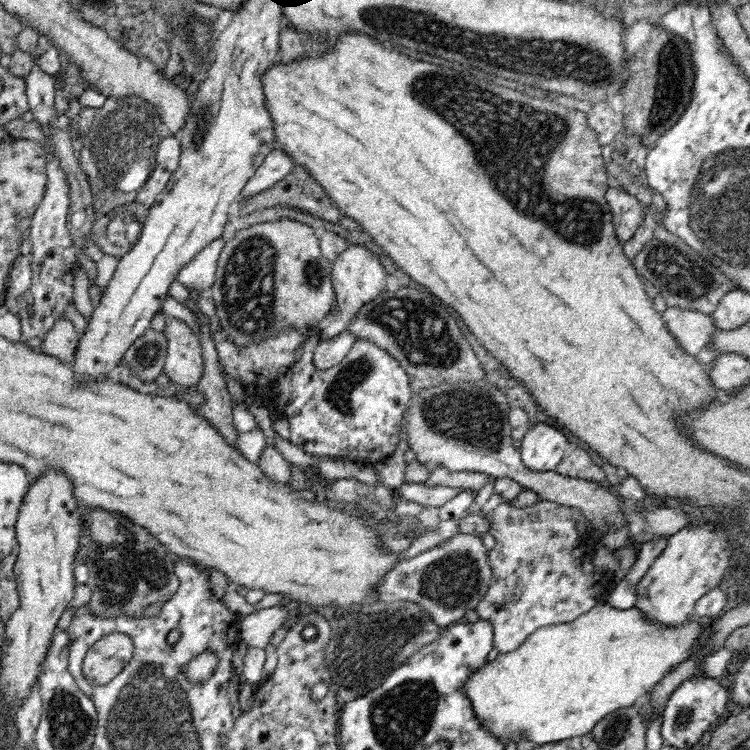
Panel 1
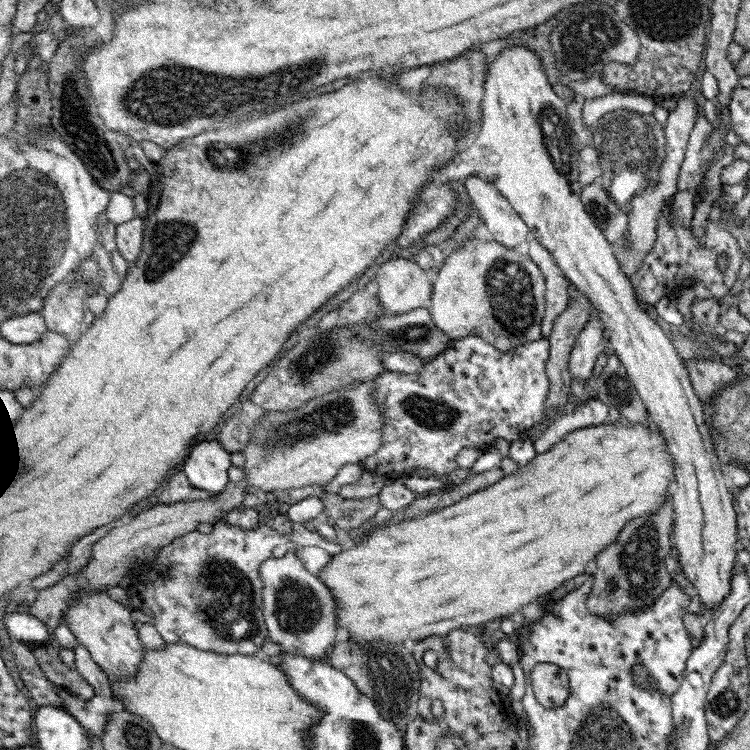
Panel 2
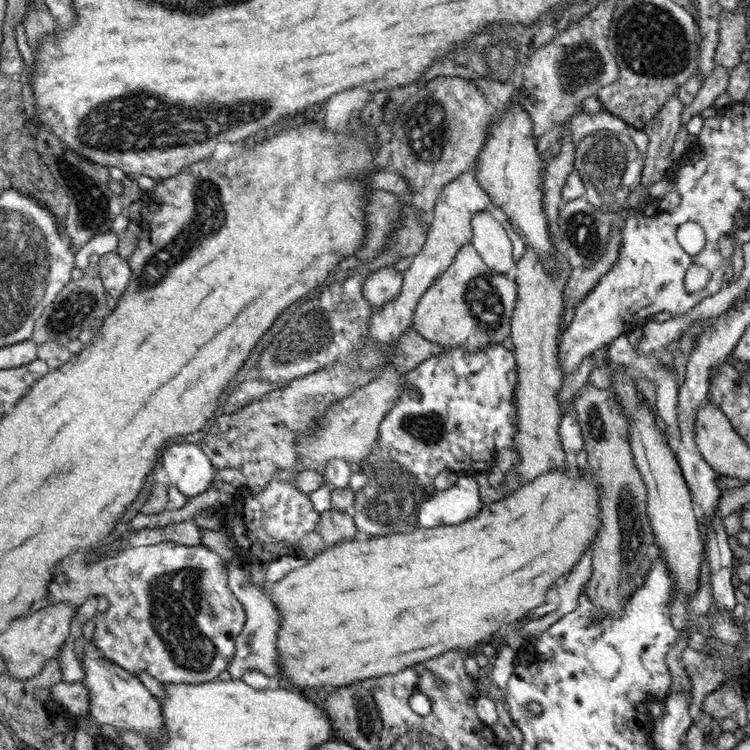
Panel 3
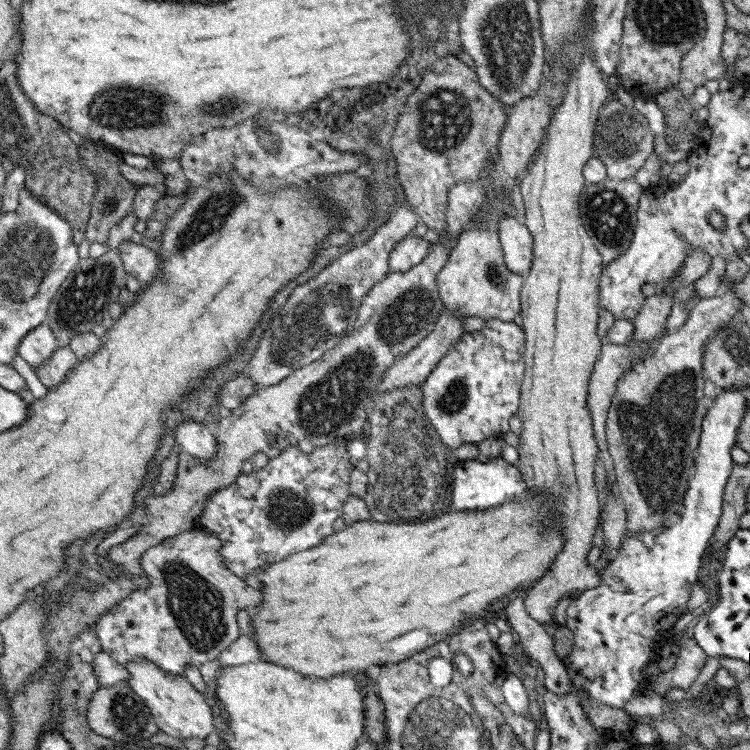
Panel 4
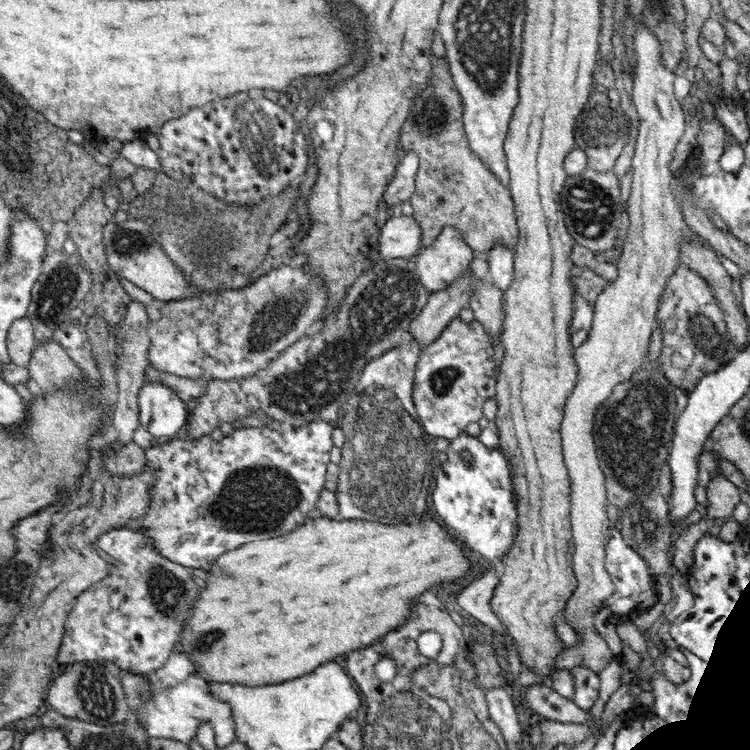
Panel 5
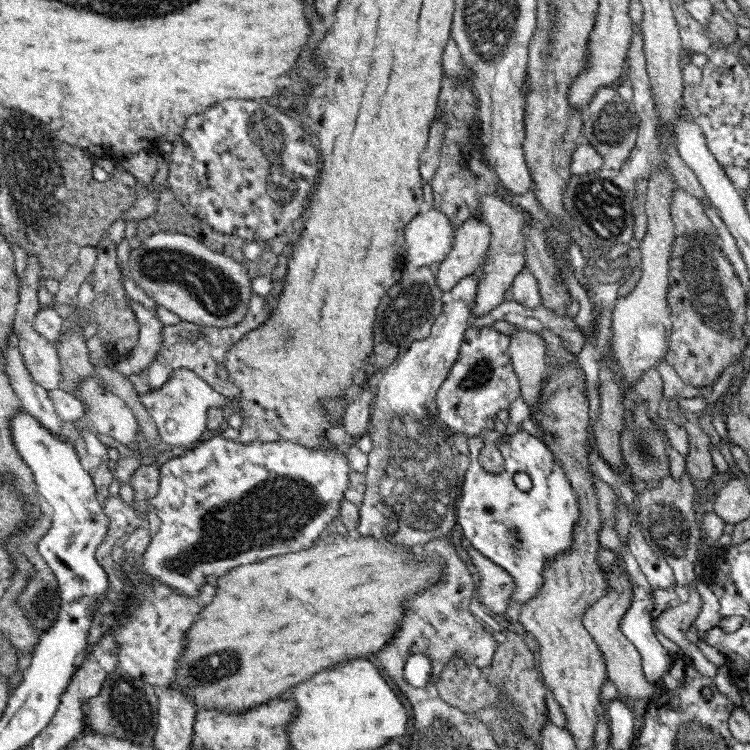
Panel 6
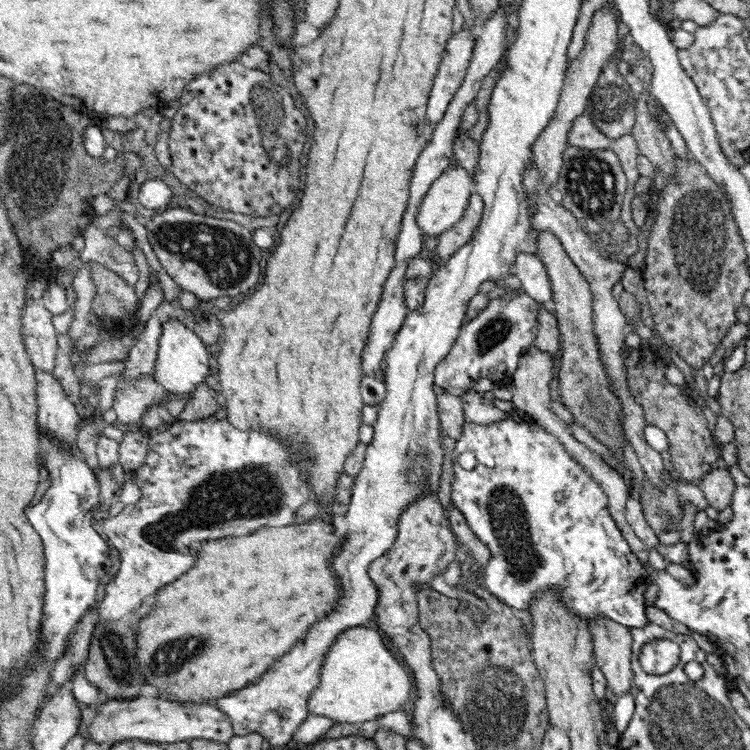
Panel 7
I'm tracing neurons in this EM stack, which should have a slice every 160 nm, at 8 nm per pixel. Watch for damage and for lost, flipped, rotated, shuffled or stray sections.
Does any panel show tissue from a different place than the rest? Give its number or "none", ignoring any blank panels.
none

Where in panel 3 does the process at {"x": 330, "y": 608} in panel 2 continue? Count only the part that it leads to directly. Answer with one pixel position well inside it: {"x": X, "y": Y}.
{"x": 257, "y": 648}

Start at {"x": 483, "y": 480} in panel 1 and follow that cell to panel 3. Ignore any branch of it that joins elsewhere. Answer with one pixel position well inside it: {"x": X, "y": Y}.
{"x": 336, "y": 527}

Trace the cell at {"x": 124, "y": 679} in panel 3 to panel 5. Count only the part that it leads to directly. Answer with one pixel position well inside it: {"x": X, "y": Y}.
{"x": 176, "y": 713}

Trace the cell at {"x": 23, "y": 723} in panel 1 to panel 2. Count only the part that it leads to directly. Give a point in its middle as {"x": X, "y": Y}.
{"x": 725, "y": 703}

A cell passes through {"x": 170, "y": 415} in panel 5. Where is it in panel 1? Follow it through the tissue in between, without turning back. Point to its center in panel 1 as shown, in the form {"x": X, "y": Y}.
{"x": 542, "y": 448}

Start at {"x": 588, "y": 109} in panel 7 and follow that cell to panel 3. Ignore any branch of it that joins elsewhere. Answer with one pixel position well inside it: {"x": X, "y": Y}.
{"x": 608, "y": 165}

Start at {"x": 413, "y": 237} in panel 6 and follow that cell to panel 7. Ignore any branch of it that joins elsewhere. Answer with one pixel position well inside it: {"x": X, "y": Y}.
{"x": 440, "y": 212}

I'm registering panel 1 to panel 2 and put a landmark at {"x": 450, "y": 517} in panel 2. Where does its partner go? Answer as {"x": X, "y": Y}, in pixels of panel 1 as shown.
{"x": 308, "y": 496}

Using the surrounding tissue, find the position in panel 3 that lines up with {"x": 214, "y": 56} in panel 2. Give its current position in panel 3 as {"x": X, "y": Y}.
{"x": 196, "y": 72}

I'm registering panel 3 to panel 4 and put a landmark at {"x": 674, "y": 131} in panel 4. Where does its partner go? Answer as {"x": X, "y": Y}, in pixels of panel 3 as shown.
{"x": 656, "y": 153}

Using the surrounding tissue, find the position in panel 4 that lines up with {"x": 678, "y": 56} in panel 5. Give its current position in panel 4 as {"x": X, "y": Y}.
{"x": 691, "y": 56}

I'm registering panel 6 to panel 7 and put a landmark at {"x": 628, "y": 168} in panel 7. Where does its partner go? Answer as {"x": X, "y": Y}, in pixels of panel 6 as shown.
{"x": 626, "y": 190}

